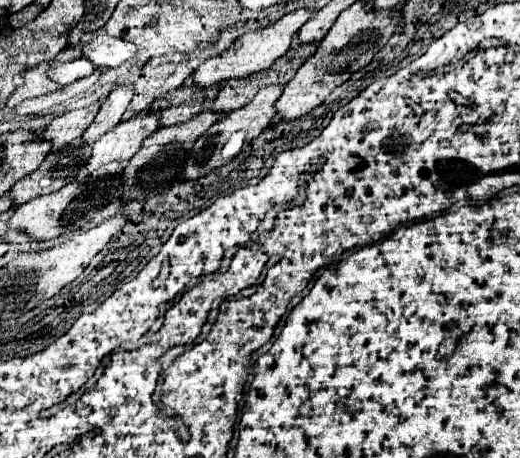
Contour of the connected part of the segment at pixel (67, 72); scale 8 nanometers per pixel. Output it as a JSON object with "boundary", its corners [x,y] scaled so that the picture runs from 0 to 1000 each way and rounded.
{"boundary":[[[142,131],[142,135],[131,135],[131,140],[119,140],[112,148],[100,148],[92,153],[92,170],[112,179],[115,188],[127,188],[127,183],[138,183],[142,175],[154,170],[154,131]]]}

